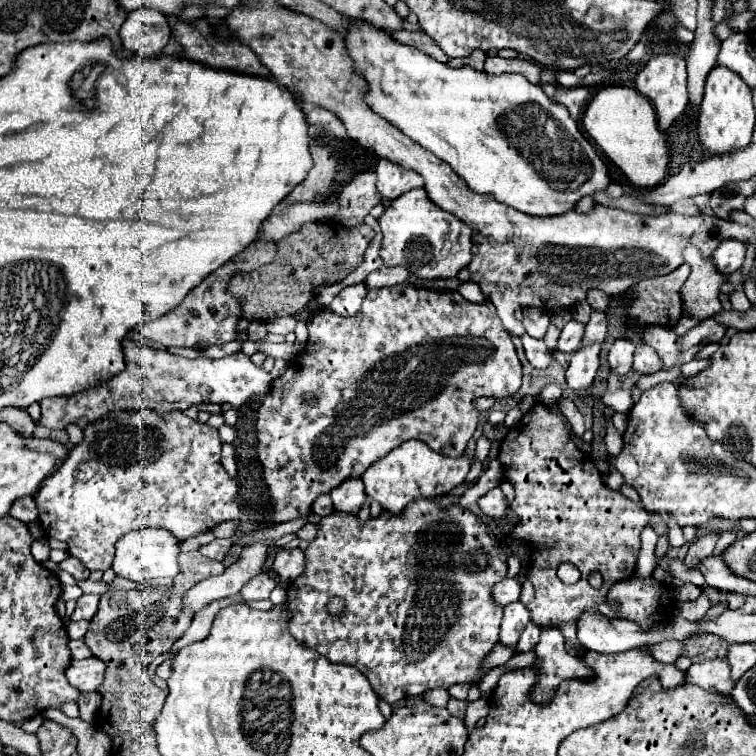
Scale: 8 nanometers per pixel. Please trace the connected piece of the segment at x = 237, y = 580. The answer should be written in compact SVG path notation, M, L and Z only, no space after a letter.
M252 542L244 546L240 560L224 570L220 576L210 576L202 582L198 582L190 592L184 596L184 604L192 614L198 614L198 610L206 608L210 602L228 598L240 592L240 588L256 574L262 572L262 566L266 562L266 552L272 546L272 542Z

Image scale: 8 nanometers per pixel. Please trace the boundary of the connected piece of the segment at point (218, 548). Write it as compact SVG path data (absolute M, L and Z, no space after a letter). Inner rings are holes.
M216 538L212 542L208 542L206 546L200 548L200 552L206 556L206 558L212 558L212 560L218 560L222 562L224 556L230 552L232 548L232 540L226 540L226 538Z

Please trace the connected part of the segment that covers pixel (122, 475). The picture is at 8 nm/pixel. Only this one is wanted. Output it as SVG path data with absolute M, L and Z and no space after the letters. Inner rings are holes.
M116 410L116 412L108 412L106 416L90 422L84 428L84 438L82 442L78 442L70 454L66 456L66 460L62 462L62 466L42 482L38 494L36 494L36 504L38 504L38 512L40 512L40 522L44 526L44 530L48 532L48 536L62 540L68 544L68 554L76 556L88 570L106 570L112 566L114 560L114 544L118 542L118 538L122 538L126 532L132 532L136 528L166 528L170 530L178 540L186 540L204 532L214 530L220 522L230 520L230 518L238 518L240 516L240 500L238 500L238 484L234 478L228 476L228 472L224 470L224 466L220 464L220 450L222 450L222 442L218 436L218 430L208 426L208 424L200 424L192 418L188 418L186 414L174 410L174 412L166 412L166 416L154 412L154 410Z

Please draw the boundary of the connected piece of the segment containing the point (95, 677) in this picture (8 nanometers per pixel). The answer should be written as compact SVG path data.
M98 658L88 660L72 660L72 664L66 670L68 682L78 688L80 692L94 692L104 682L106 664Z

